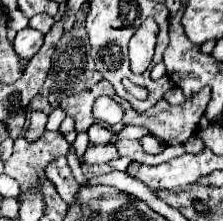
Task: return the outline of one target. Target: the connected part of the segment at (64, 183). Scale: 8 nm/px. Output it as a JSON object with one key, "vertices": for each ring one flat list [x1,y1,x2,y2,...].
{"vertices":[[60,156,58,160,52,160,52,162,46,166,44,172,46,172,46,178,56,186,58,194,62,196,62,200,64,200,66,204,74,202,74,194,78,192,80,184,74,180,74,176,72,176,72,172,70,172,70,168,68,168,68,164,66,164,66,158]]}

